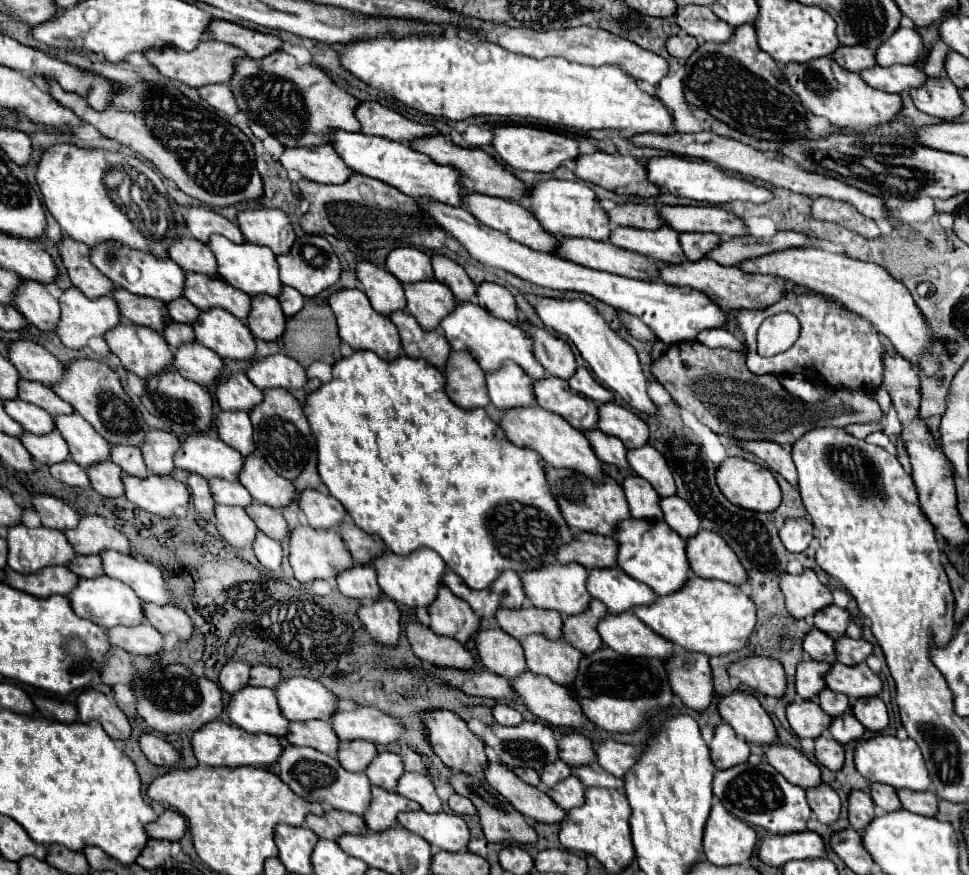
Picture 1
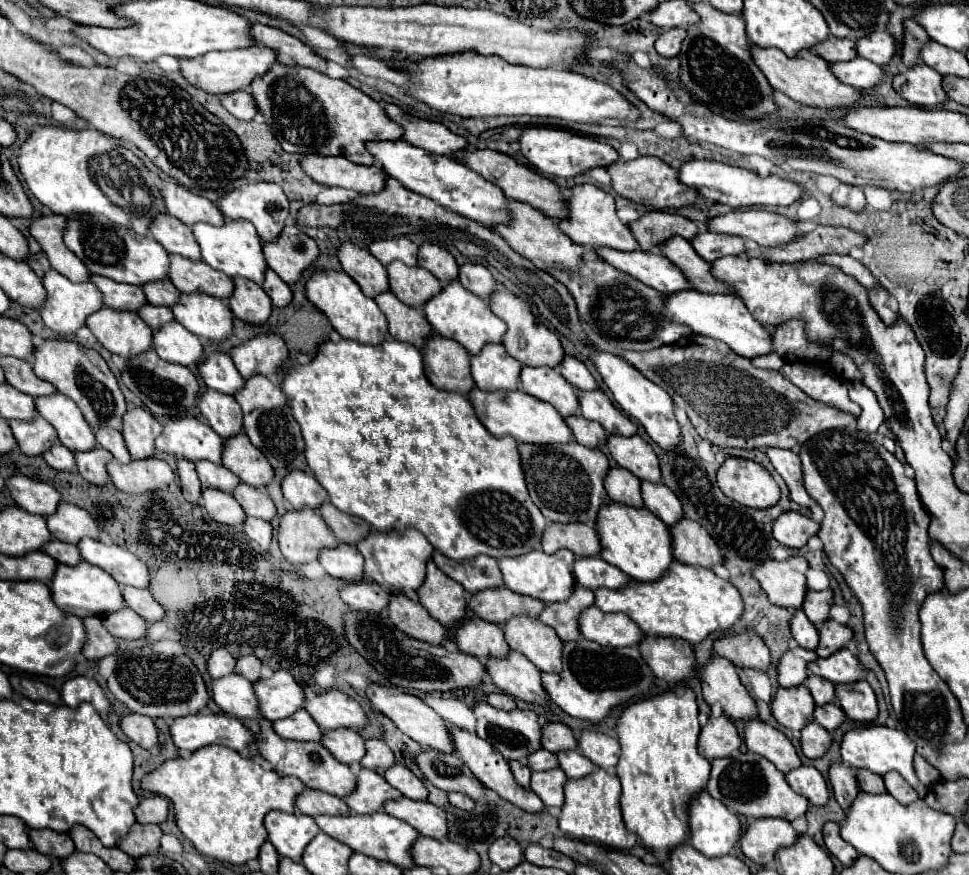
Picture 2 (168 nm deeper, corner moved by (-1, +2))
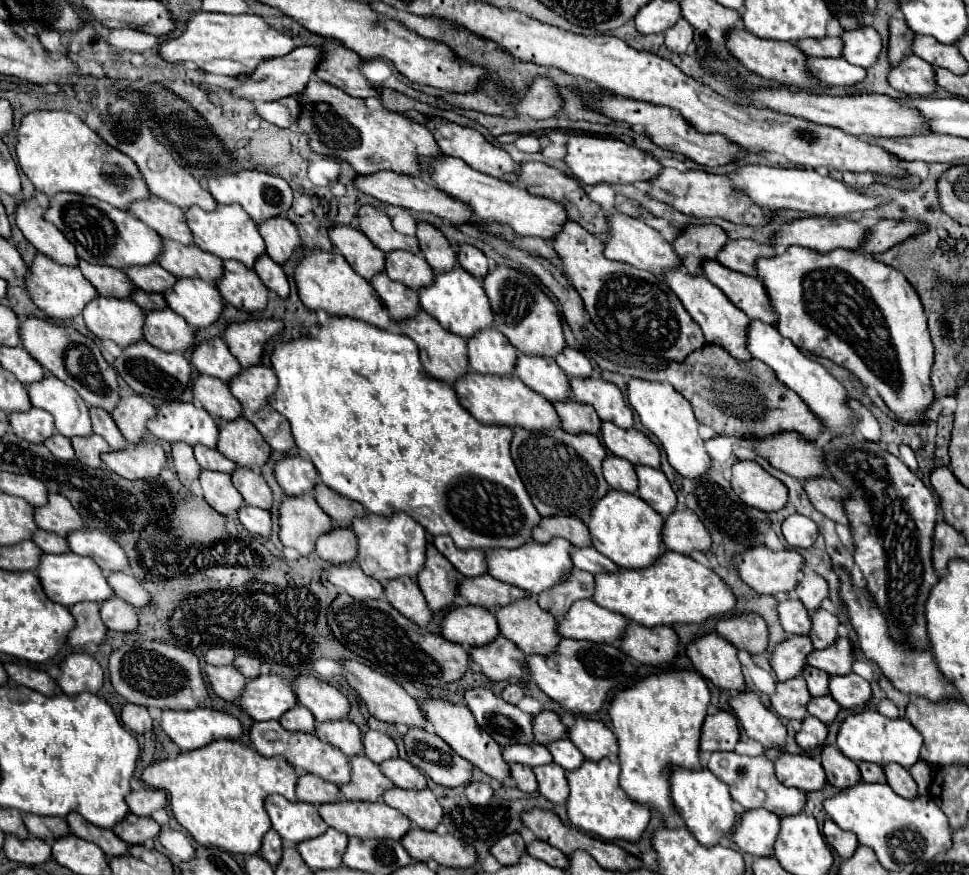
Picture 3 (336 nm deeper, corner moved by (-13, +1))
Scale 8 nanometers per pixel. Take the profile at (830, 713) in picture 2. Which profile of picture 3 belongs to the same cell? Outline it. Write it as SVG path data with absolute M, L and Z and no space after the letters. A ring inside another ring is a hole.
M830 695L828 697L818 697L818 699L812 699L808 703L808 713L818 717L824 725L830 725L836 719L836 715L840 713L840 705Z

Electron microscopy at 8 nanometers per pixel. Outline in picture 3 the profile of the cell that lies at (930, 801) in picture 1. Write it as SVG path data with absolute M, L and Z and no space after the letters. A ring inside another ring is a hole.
M886 765L884 767L884 773L886 773L886 779L888 779L888 785L902 797L906 799L914 799L918 797L918 785L916 781L912 779L912 775L908 773L908 769L900 767L900 765Z

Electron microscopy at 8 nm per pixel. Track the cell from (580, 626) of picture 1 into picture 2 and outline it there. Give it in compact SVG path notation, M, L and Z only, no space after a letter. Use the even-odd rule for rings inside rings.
M576 584L576 592L564 604L546 604L544 612L540 612L538 620L552 626L560 640L570 642L580 636L578 632L578 614L594 604L594 592Z

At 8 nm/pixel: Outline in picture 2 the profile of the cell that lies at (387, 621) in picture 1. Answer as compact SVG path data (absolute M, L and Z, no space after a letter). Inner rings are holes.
M360 580L342 586L340 598L358 612L382 612L390 602L390 594L372 580Z

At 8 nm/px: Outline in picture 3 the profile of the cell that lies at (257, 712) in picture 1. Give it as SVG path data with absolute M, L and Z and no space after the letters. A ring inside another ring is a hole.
M206 665L206 675L208 675L208 681L214 693L228 703L236 703L236 699L242 695L246 687L246 679L232 665L230 667L212 667L212 665L208 667Z

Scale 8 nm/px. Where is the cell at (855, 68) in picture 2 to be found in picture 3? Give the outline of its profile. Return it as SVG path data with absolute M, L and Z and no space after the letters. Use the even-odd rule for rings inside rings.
M812 57L812 73L816 73L826 85L856 85L862 83L868 75L864 67L840 59L818 59Z

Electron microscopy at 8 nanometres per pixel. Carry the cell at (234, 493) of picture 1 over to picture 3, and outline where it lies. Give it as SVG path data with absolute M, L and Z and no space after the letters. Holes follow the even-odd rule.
M196 445L194 455L196 455L196 461L200 463L202 469L220 471L220 473L226 473L226 475L232 475L236 471L236 463L228 461L222 453L218 453L214 449L204 449L204 445Z

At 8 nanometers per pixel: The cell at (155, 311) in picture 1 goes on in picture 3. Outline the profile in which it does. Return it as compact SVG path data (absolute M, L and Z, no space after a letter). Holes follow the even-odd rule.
M80 261L78 267L102 297L130 299L136 291L134 283L126 277L126 273L120 273L118 269L108 269L106 265L88 265L86 261Z

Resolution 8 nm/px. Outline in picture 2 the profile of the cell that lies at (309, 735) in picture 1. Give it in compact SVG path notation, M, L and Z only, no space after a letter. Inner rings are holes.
M296 710L292 716L284 720L276 720L274 730L278 736L288 738L288 740L320 742L320 736L322 736L320 726L312 720L312 716L306 710Z

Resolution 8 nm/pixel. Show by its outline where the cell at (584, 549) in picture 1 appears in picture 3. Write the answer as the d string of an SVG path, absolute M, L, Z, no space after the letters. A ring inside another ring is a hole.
M544 517L536 527L534 541L548 543L554 537L562 537L576 547L590 547L590 529L576 517Z

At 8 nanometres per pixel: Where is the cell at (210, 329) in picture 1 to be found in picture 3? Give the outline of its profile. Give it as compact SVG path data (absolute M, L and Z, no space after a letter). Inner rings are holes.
M178 279L176 289L164 293L164 299L168 301L168 307L182 315L194 329L210 327L224 311L224 299L218 287L200 279Z

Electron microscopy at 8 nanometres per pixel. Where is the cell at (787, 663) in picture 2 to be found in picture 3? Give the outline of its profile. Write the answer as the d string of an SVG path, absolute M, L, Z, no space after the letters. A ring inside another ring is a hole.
M788 637L784 643L780 643L770 659L778 681L800 677L806 667L806 657L812 651L814 645L808 637Z

